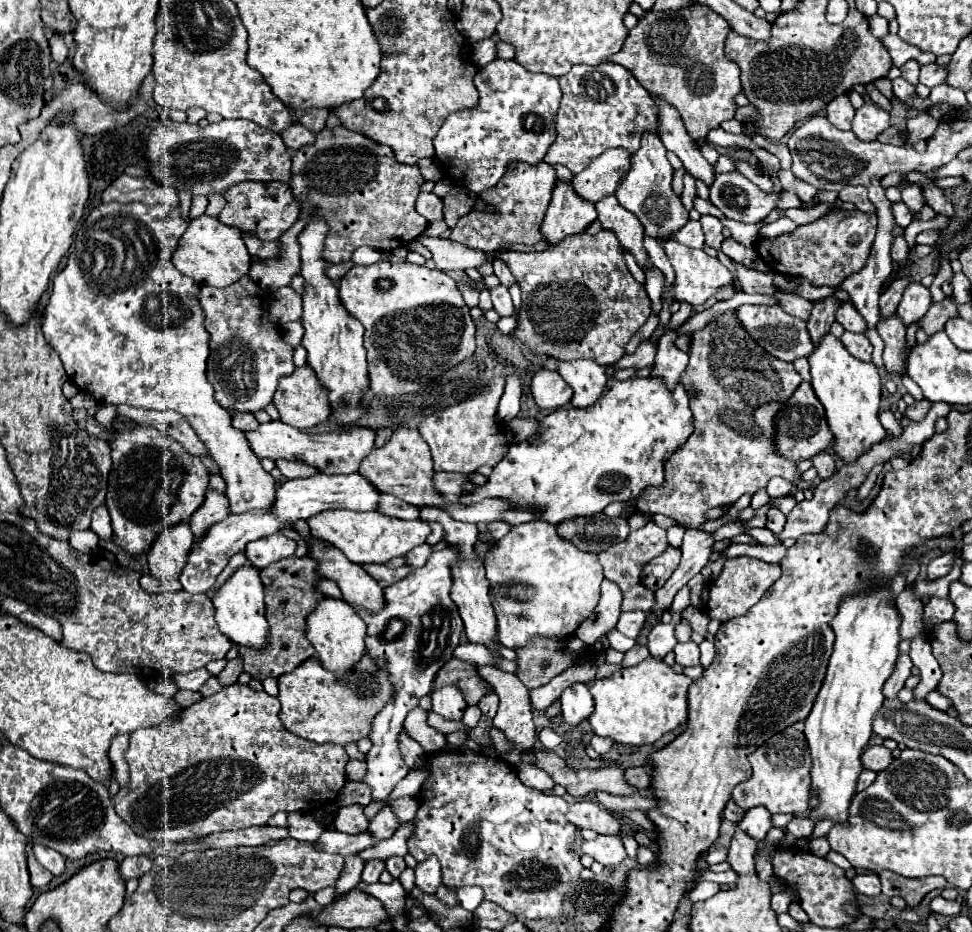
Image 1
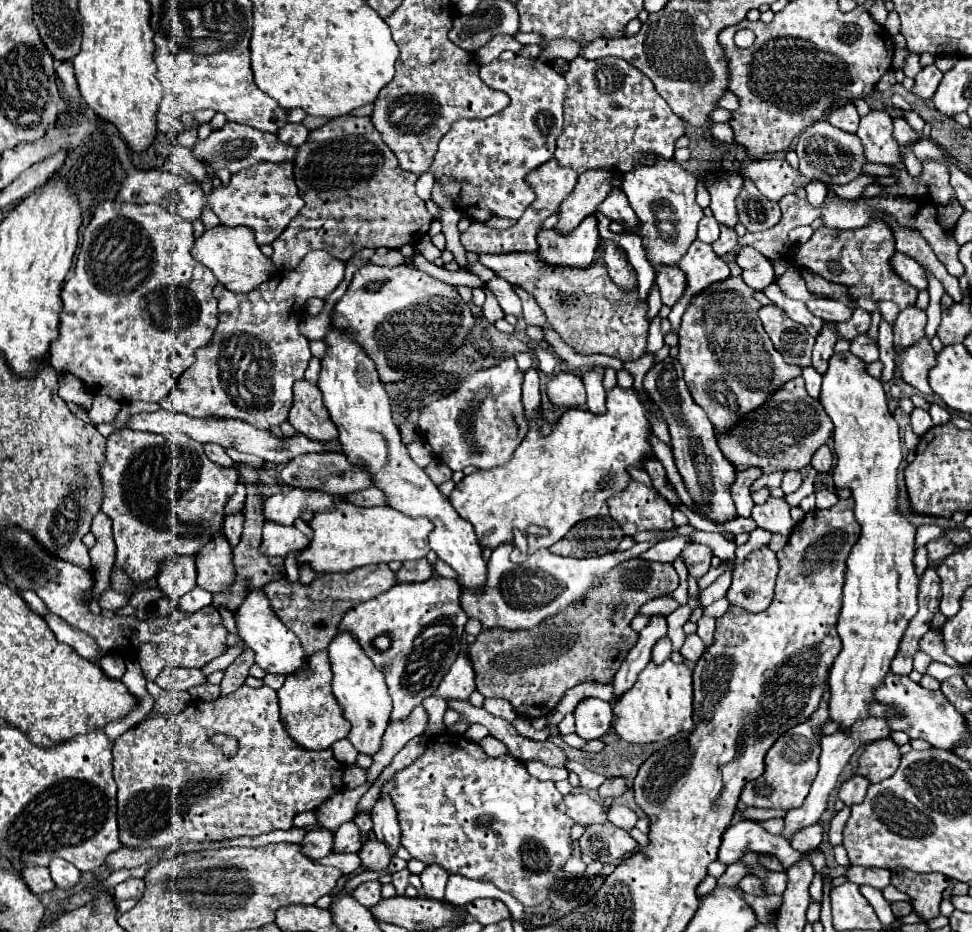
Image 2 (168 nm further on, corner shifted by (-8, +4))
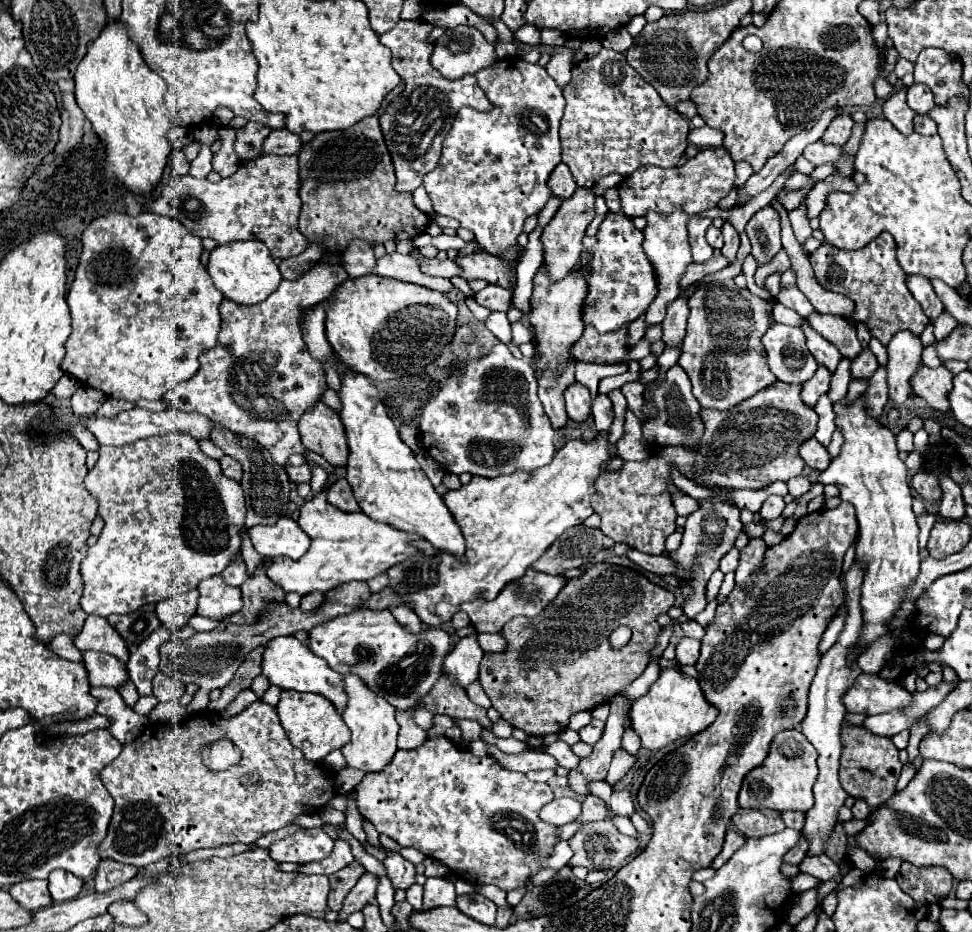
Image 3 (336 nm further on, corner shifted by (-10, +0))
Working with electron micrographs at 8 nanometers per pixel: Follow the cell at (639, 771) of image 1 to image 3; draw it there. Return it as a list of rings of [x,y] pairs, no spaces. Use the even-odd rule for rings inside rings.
[[[587,796],[583,800],[583,810],[581,810],[577,822],[583,824],[583,822],[591,822],[591,820],[603,820],[605,816],[607,816],[605,804],[597,796]]]

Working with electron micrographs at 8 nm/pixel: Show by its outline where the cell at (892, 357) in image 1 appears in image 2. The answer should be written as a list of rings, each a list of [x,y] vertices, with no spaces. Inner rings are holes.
[[[921,338],[917,344],[905,348],[905,352],[899,352],[895,362],[901,368],[901,378],[915,386],[923,394],[931,394],[929,382],[927,382],[927,370],[933,366],[935,352],[931,348],[931,342],[927,338]]]

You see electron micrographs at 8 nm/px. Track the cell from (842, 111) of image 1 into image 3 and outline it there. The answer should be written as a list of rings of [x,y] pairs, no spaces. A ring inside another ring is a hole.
[[[847,114],[837,116],[837,118],[829,124],[829,128],[825,130],[825,134],[823,134],[825,144],[843,146],[843,144],[847,142],[847,138],[851,136],[851,128],[853,128],[853,120],[851,120],[851,116],[847,116]]]

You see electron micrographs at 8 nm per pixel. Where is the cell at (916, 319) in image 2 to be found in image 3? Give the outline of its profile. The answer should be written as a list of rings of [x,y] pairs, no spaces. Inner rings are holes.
[[[899,332],[891,338],[889,346],[889,362],[887,362],[887,386],[889,386],[889,404],[893,408],[901,408],[909,396],[909,376],[915,372],[917,362],[921,358],[921,340],[911,332]]]

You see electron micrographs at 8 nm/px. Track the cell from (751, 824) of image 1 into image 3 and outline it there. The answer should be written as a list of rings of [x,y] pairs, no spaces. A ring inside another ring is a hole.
[[[729,830],[727,834],[725,834],[725,842],[723,842],[723,850],[719,852],[719,856],[711,862],[711,868],[713,870],[719,870],[719,866],[723,866],[741,846],[745,844],[745,838],[739,834],[739,832],[735,832],[735,830]]]

